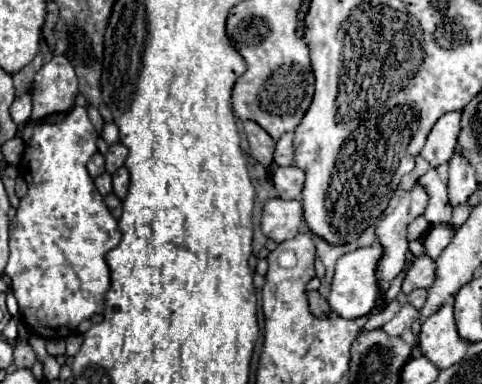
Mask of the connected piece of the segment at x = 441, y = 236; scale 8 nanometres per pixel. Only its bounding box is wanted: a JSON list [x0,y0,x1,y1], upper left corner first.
[424,225,454,257]

